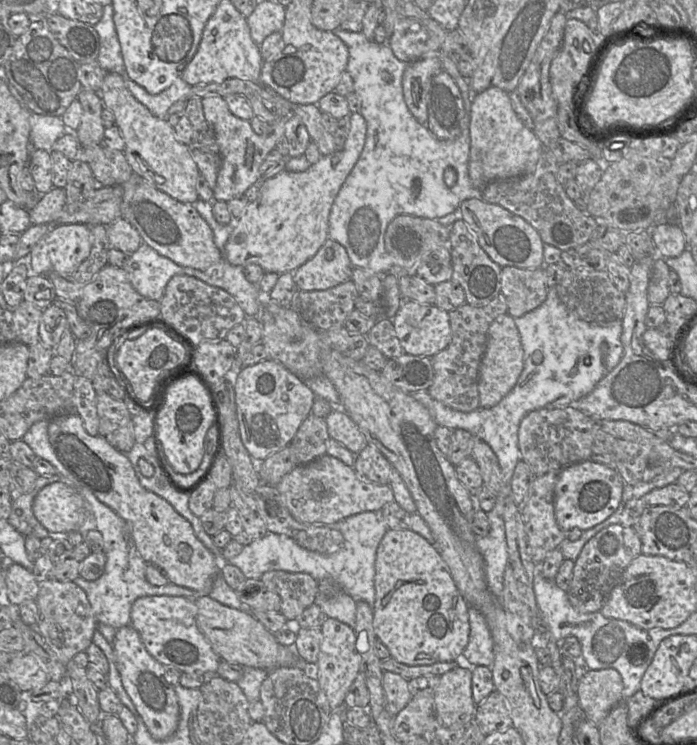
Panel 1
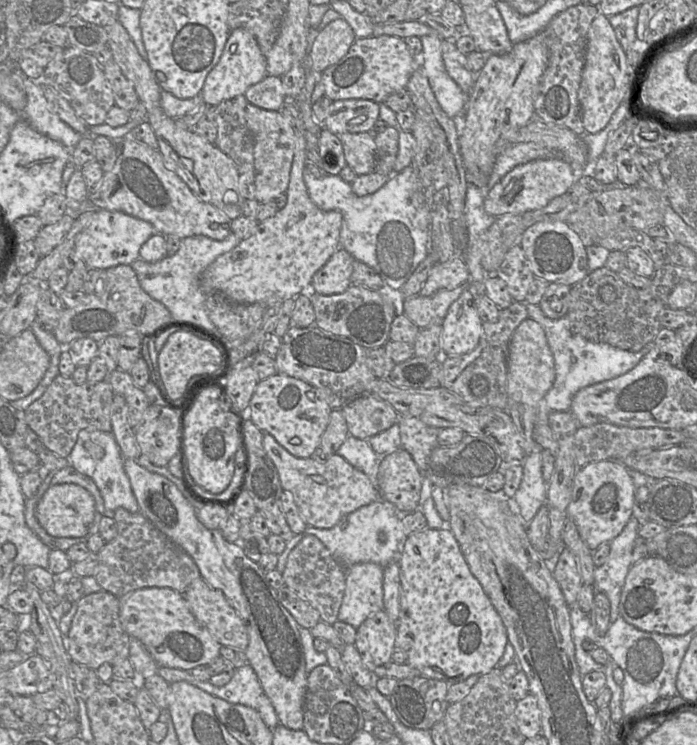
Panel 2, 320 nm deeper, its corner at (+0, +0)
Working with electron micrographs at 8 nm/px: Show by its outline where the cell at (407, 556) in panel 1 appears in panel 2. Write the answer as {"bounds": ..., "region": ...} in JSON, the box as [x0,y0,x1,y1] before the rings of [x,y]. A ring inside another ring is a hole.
{"bounds":[395,528,508,684],"region":[[[426,528],[405,537],[399,555],[400,597],[395,648],[401,649],[409,666],[419,675],[449,684],[495,668],[508,643],[505,626],[471,573],[460,546],[450,530]]]}

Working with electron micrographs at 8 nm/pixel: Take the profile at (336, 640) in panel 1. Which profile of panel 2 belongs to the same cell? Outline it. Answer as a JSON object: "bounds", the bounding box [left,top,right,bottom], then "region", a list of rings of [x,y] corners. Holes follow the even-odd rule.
{"bounds":[354,610,396,671],"region":[[[384,610],[370,615],[358,628],[354,646],[370,671],[391,661],[396,625]]]}

